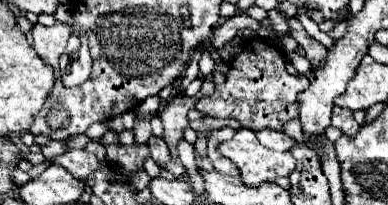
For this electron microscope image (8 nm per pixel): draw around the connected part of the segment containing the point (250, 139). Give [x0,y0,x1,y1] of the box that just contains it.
[219,128,295,188]

